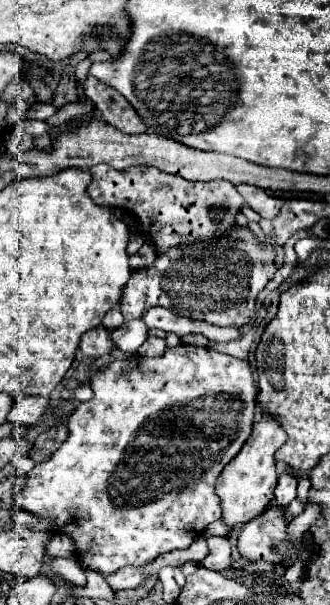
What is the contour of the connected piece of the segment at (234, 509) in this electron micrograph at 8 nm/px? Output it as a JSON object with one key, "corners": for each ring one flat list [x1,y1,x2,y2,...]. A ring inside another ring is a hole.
{"corners":[[263,415,263,419,253,425,253,433,243,445,241,453,217,477,215,493,219,493,219,499,221,499,221,511,223,511,221,521,229,529,237,529,245,525,247,521,263,513,273,501,273,491,275,491,277,477,279,477,273,455,285,441,287,441,287,433,281,429,279,421,275,417]]}

